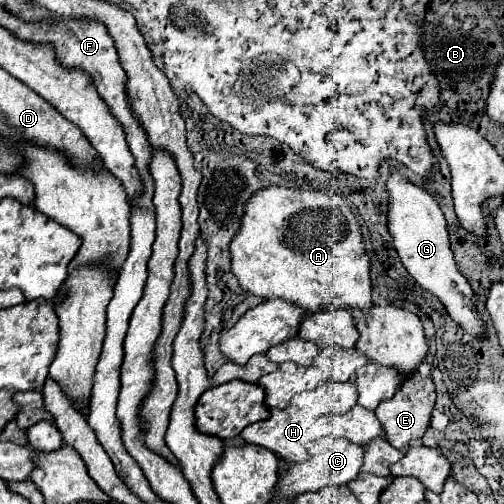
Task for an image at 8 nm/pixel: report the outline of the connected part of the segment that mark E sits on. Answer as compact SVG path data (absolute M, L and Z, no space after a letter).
M414 372L412 376L408 376L400 388L396 390L396 394L390 400L384 400L378 408L376 408L376 418L380 420L384 432L386 432L386 440L398 448L398 450L406 450L412 442L420 440L430 424L430 416L434 410L434 402L436 402L436 394L434 394L434 382L430 378L422 378L418 372Z

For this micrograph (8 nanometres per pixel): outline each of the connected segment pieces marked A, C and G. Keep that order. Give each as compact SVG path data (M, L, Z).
M262 186L244 208L240 230L230 242L230 264L240 286L264 300L282 298L304 310L326 308L370 308L370 258L362 244L362 232L350 206L342 198L322 192L292 190L286 186Z
M326 436L320 440L320 444L314 450L316 454L300 464L290 464L288 472L282 476L282 480L278 482L278 488L274 490L274 498L276 496L298 496L304 492L316 492L328 484L340 486L340 484L348 484L350 480L356 480L360 466L364 462L364 448L350 442L348 438L334 438L334 436Z
M390 170L388 178L388 198L390 198L390 210L388 210L388 230L394 240L394 246L400 254L402 264L410 272L410 276L430 294L434 294L450 314L454 322L458 322L460 328L464 328L468 334L476 338L484 338L486 328L482 326L482 320L476 312L476 298L474 292L466 280L466 276L458 270L454 254L450 250L448 230L444 214L438 206L438 202L422 188L410 184L398 170Z

